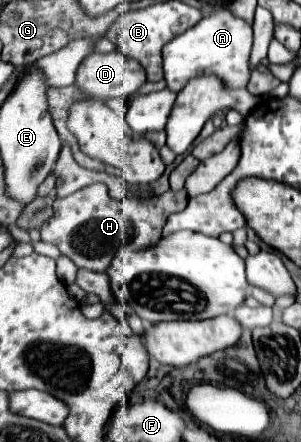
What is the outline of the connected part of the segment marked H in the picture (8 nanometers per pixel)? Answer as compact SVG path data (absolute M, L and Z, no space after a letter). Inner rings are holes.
M102 183L88 185L76 191L70 197L54 201L54 215L42 223L40 233L44 243L52 243L60 249L62 255L74 261L76 267L84 267L90 271L106 271L116 257L118 249L126 253L134 253L138 249L148 249L156 245L162 237L162 227L166 217L182 211L188 203L186 189L172 191L158 197L132 197L112 201L106 187ZM146 203L146 205L144 205Z

